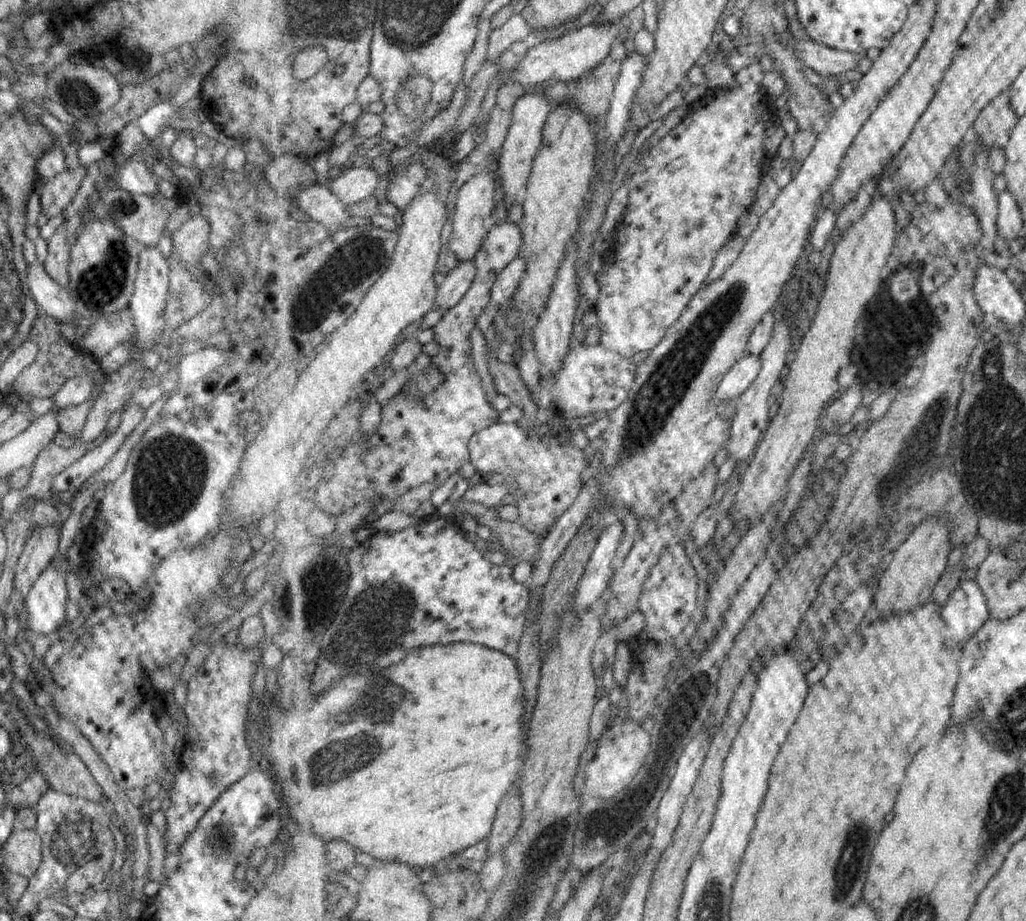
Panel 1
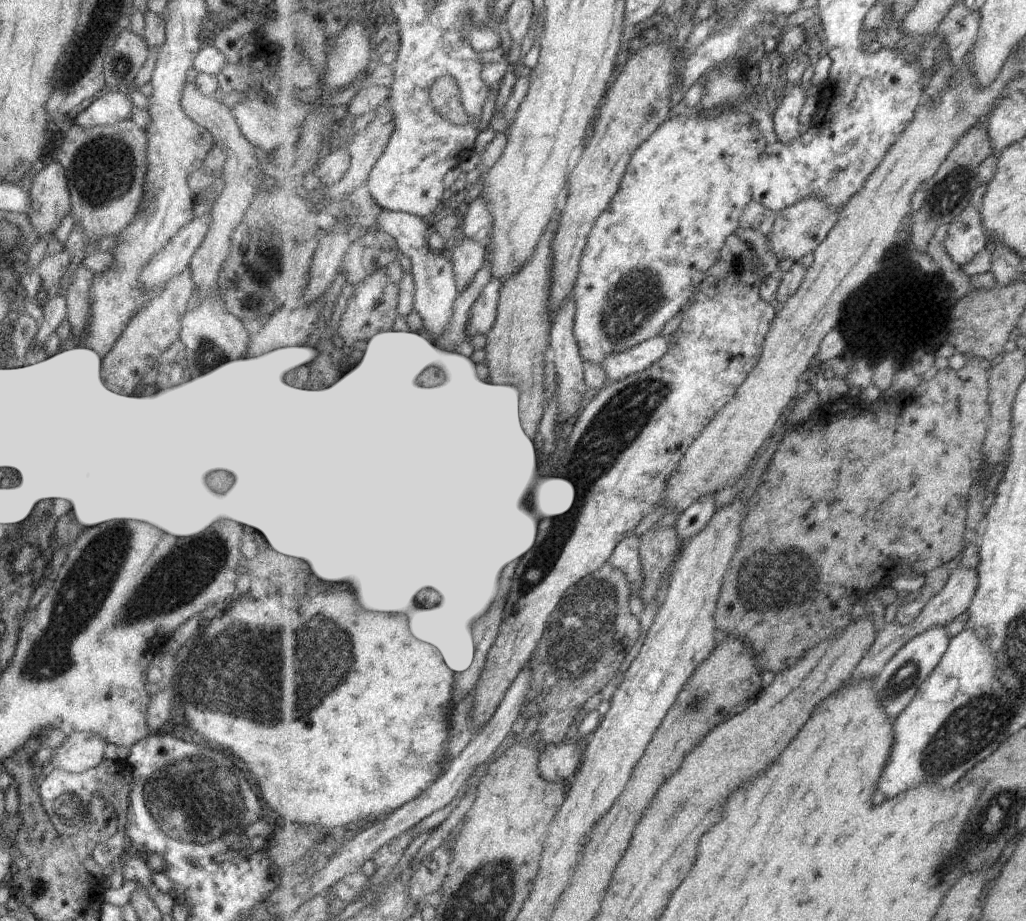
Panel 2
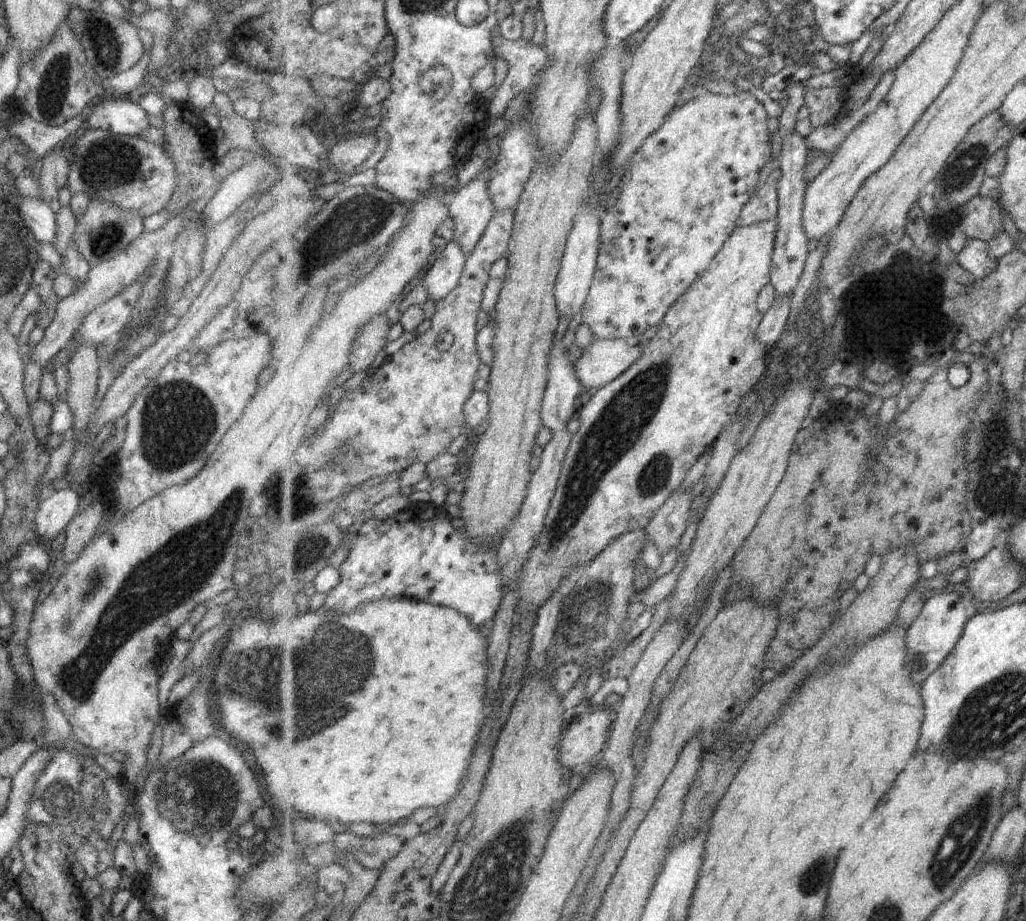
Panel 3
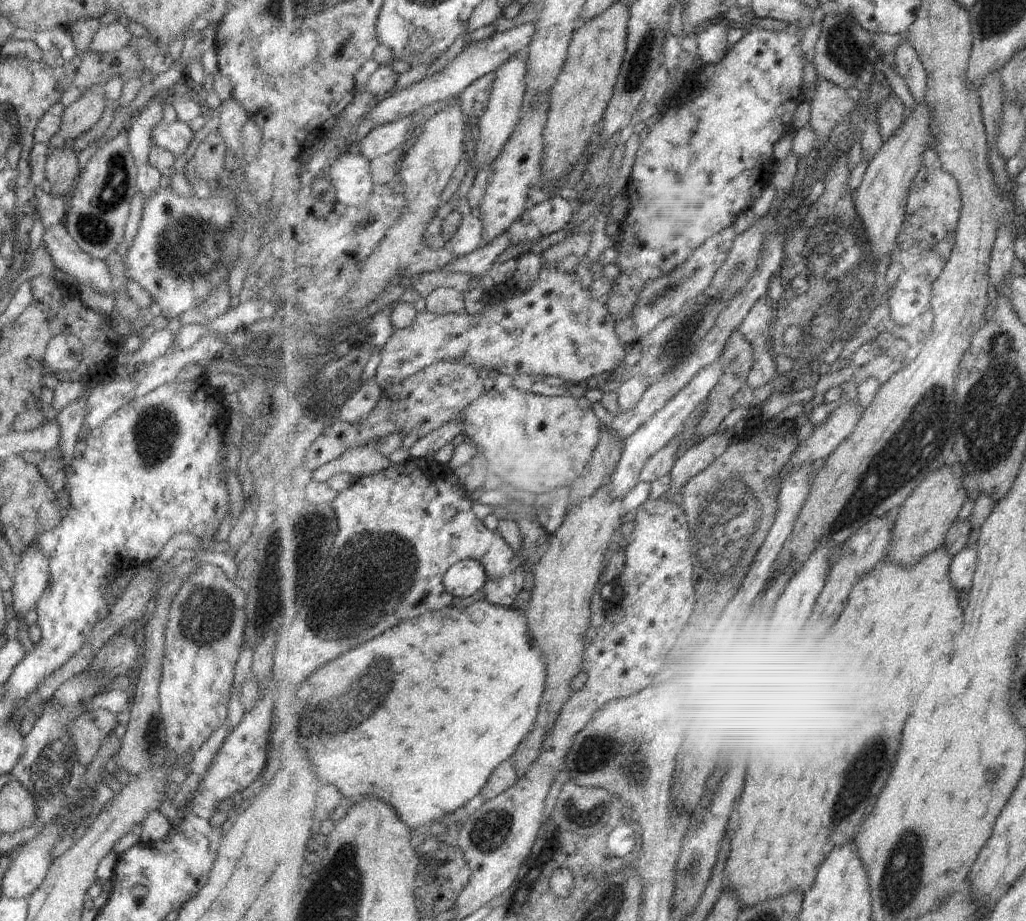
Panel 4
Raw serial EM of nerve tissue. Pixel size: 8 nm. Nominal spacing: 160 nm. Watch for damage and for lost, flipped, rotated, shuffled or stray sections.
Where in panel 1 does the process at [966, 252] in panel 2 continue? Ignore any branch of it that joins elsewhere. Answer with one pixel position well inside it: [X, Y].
[998, 295]

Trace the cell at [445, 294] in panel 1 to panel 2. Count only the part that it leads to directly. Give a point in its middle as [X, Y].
[436, 286]

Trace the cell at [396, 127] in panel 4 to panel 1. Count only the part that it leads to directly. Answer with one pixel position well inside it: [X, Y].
[353, 186]

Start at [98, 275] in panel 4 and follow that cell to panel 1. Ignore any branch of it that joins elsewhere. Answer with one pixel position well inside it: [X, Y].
[51, 299]

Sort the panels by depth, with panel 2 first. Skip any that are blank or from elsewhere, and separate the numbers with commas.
2, 3, 1, 4

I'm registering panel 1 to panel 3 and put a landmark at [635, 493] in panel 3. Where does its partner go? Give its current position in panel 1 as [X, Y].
[641, 522]

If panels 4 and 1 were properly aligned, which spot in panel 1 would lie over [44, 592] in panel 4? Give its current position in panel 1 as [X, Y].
[54, 645]

